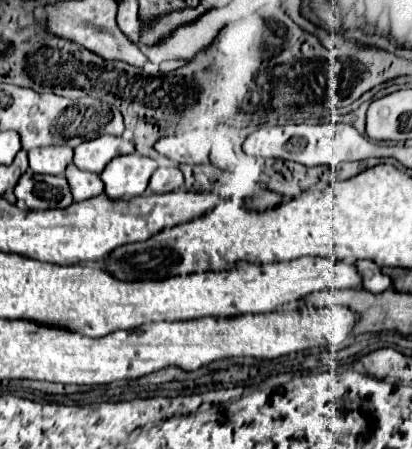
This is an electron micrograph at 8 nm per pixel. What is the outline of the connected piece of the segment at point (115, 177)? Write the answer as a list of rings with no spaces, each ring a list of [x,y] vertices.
[[[137,152],[117,156],[107,164],[107,168],[101,172],[101,180],[105,184],[105,194],[111,200],[119,200],[125,194],[127,196],[141,196],[147,188],[147,182],[151,174],[155,172],[157,162],[141,156]]]

